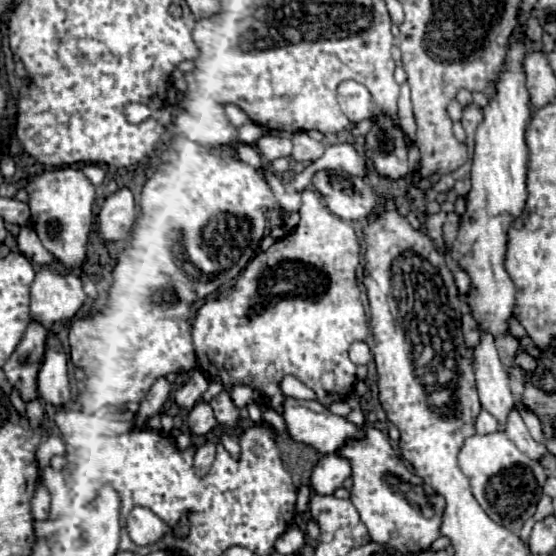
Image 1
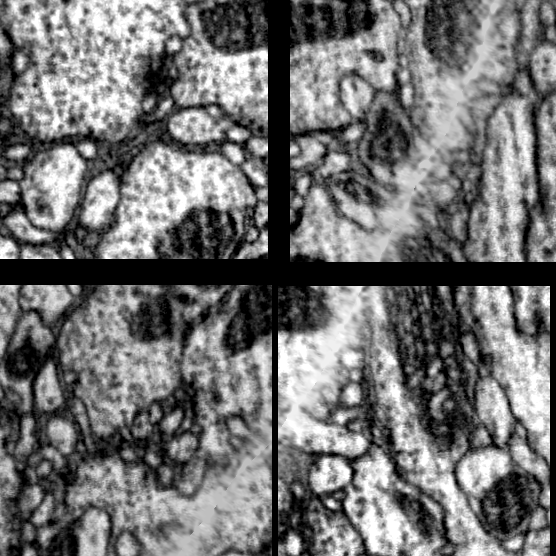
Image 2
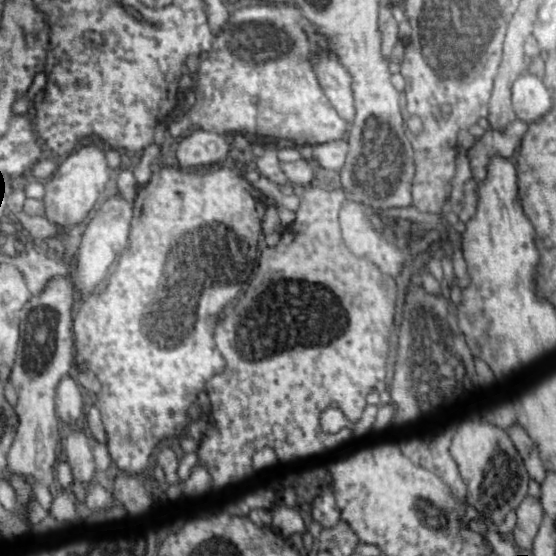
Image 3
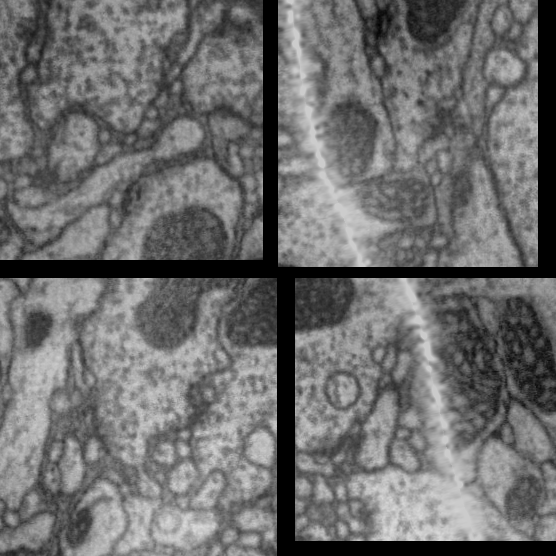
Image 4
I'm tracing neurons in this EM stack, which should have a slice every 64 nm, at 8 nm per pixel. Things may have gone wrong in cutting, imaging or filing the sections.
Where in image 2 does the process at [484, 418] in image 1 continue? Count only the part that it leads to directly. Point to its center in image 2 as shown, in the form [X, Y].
[482, 439]

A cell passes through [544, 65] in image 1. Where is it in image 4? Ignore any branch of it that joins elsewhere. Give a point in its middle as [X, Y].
[503, 66]

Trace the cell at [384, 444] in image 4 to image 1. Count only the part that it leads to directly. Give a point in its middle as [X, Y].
[332, 472]

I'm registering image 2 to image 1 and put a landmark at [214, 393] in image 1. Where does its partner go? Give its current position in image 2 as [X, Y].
[200, 416]

